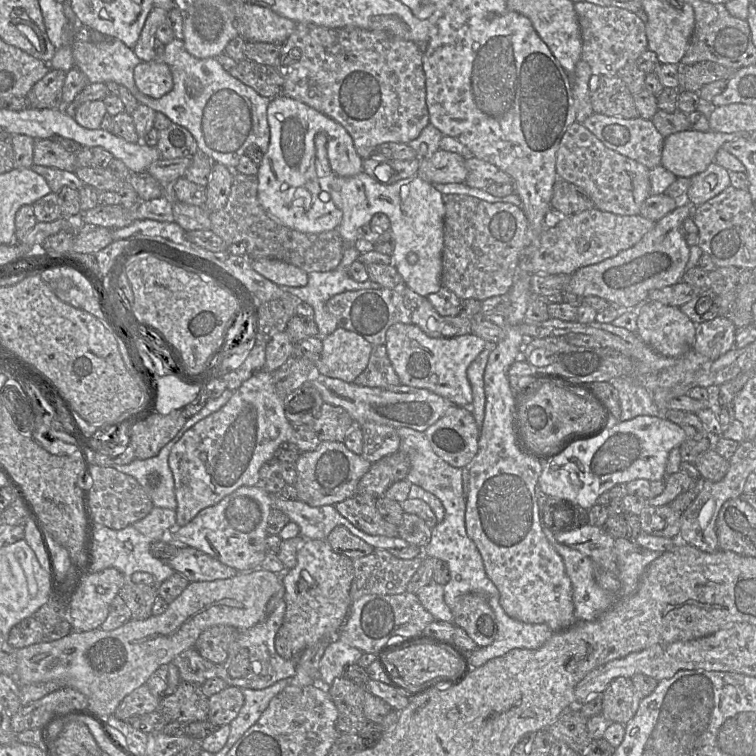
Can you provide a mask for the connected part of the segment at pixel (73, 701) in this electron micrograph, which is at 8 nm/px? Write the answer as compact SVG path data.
M63 687L22 706L15 715L11 716L11 727L16 734L39 729L55 713L86 707L88 702L84 694L74 688Z

